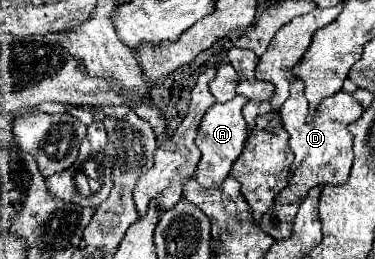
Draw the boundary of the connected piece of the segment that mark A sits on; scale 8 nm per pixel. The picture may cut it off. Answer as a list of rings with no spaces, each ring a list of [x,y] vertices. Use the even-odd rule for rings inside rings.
[[[236,95],[232,101],[216,103],[204,113],[204,117],[200,121],[198,137],[196,137],[196,145],[202,151],[202,159],[196,167],[196,177],[198,177],[198,183],[202,187],[220,185],[224,181],[224,177],[228,177],[234,161],[240,157],[240,153],[246,145],[246,139],[248,139],[248,127],[246,127],[244,117],[242,117],[242,107],[246,101],[248,99]]]

